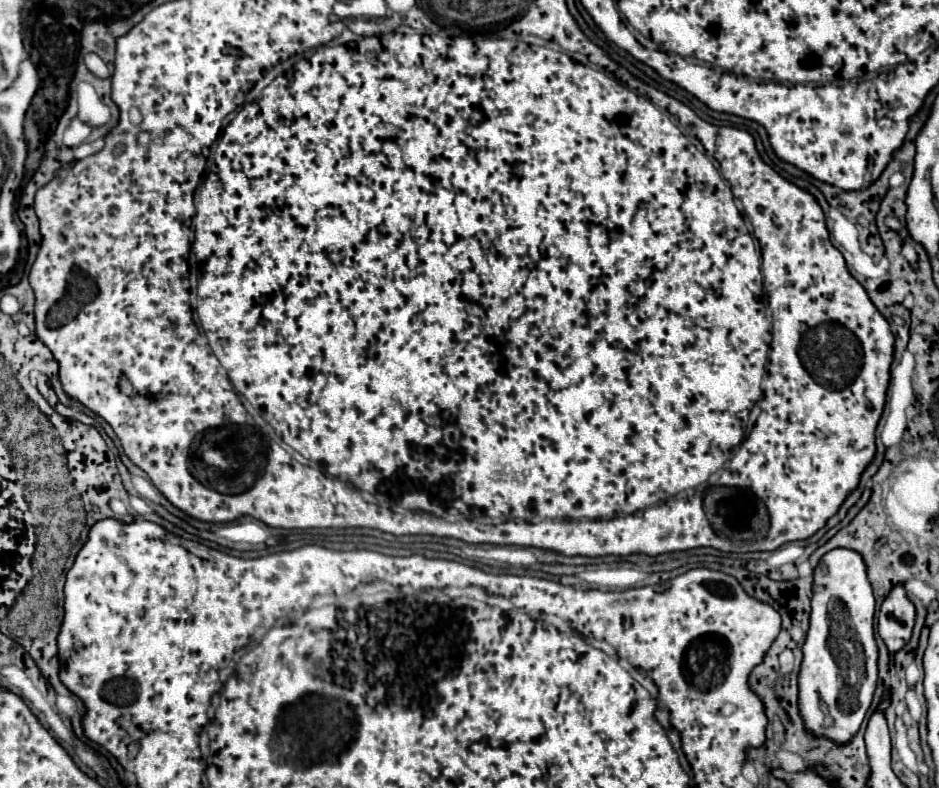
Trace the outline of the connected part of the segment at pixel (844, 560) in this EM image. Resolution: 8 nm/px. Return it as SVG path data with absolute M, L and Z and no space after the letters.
M834 549L826 553L814 571L814 597L810 629L802 647L802 665L798 673L798 709L804 727L814 737L826 737L836 745L846 745L858 733L878 683L878 647L874 639L874 595L868 583L866 565L852 549Z

